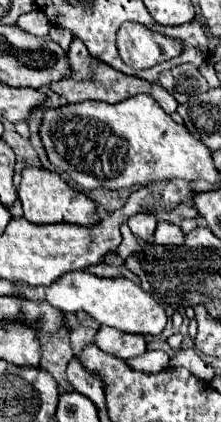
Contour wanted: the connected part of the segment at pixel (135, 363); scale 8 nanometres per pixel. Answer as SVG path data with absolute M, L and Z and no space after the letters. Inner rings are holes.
M147 350L143 356L129 360L129 364L135 370L155 374L155 372L161 372L169 366L169 356L167 356L167 352L161 352L161 350L153 350L153 352Z

